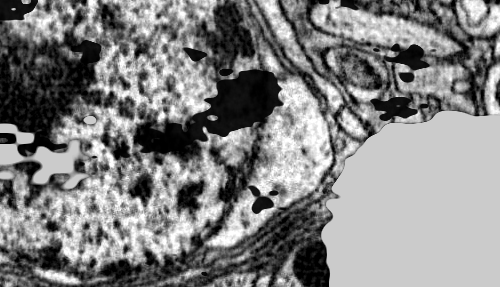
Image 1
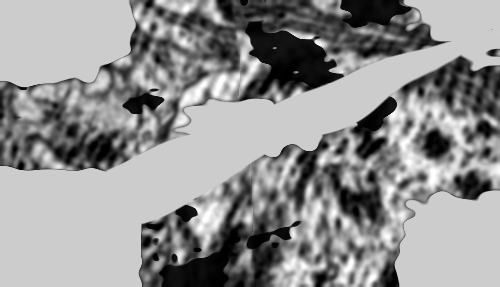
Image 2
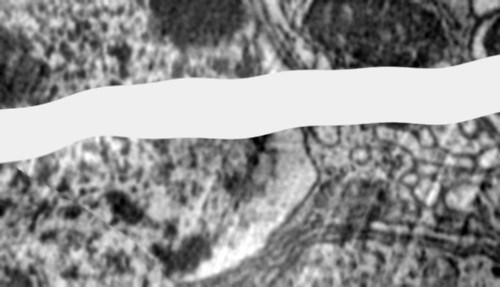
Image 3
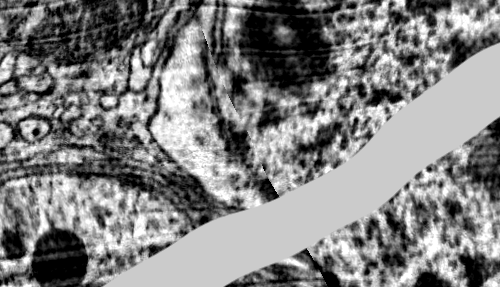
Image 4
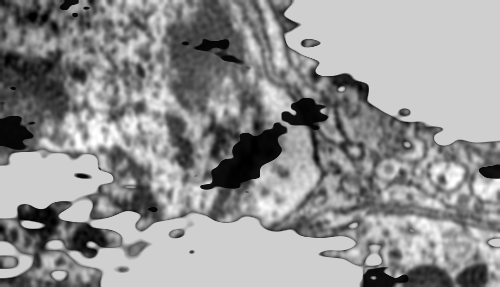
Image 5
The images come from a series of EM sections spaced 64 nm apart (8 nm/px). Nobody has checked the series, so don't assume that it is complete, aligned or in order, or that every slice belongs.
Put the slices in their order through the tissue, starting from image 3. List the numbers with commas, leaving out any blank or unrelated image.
3, 4, 5, 2, 1

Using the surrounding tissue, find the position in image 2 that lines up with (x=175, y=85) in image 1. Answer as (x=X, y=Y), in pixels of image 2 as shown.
(x=302, y=242)

